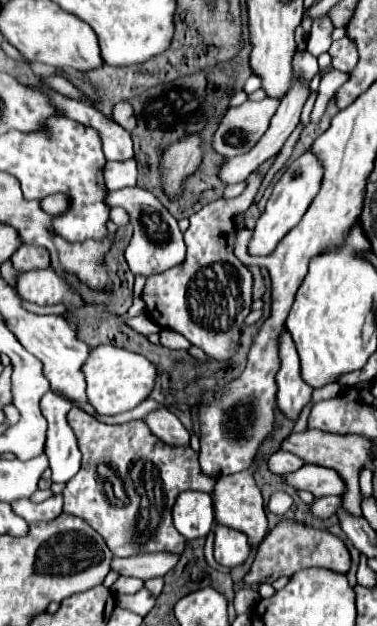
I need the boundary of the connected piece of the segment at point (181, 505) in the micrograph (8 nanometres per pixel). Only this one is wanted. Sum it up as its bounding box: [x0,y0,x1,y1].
[172,490,214,540]

